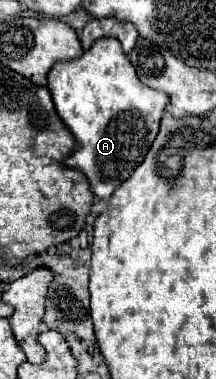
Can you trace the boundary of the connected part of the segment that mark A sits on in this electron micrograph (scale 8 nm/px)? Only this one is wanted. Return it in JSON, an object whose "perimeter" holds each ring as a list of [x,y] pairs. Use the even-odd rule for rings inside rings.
{"perimeter":[[[101,37],[77,59],[55,63],[47,79],[55,109],[79,143],[79,149],[73,151],[65,163],[87,175],[95,197],[109,199],[131,175],[135,165],[143,161],[157,137],[159,121],[169,101],[167,95],[139,81],[121,43],[113,37]],[[135,123],[143,123],[145,129],[137,131]]]}

